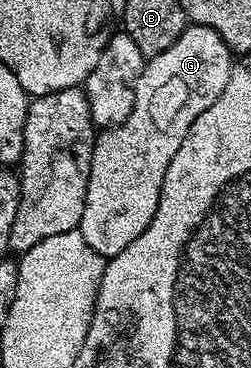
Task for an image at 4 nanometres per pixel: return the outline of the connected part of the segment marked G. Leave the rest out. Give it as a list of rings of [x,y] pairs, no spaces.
[[[186,24],[183,35],[159,55],[148,58],[137,80],[133,110],[121,125],[105,127],[96,134],[91,171],[79,231],[103,258],[119,255],[131,239],[139,239],[159,207],[163,175],[175,151],[179,151],[191,123],[227,87],[234,58],[227,43],[211,27]]]

